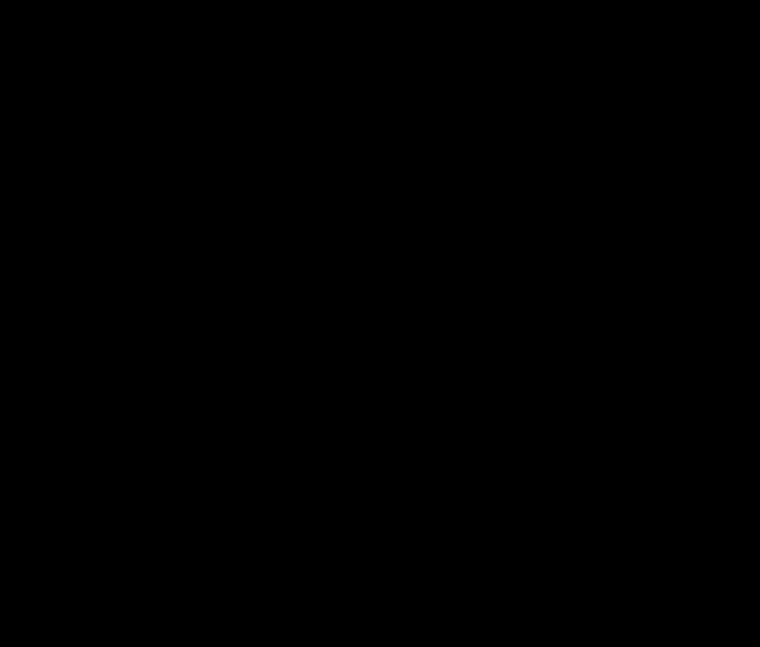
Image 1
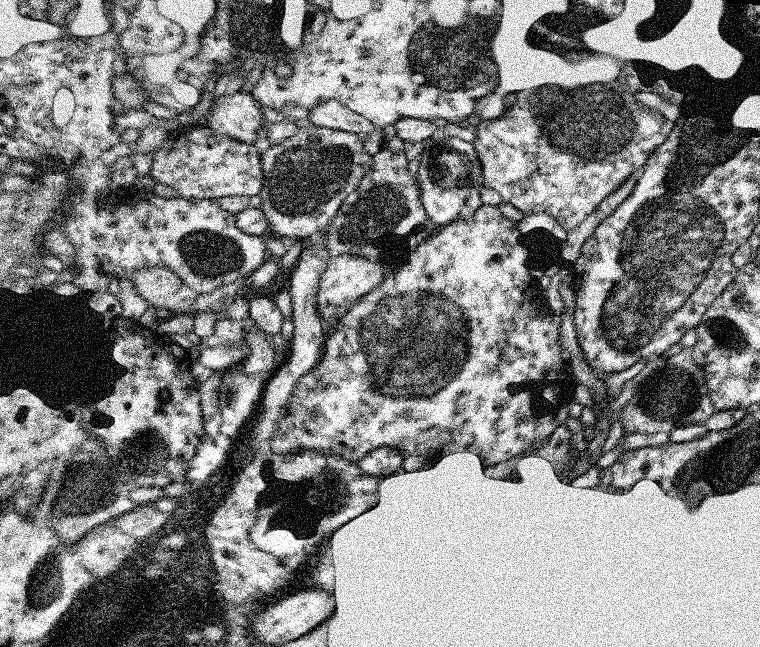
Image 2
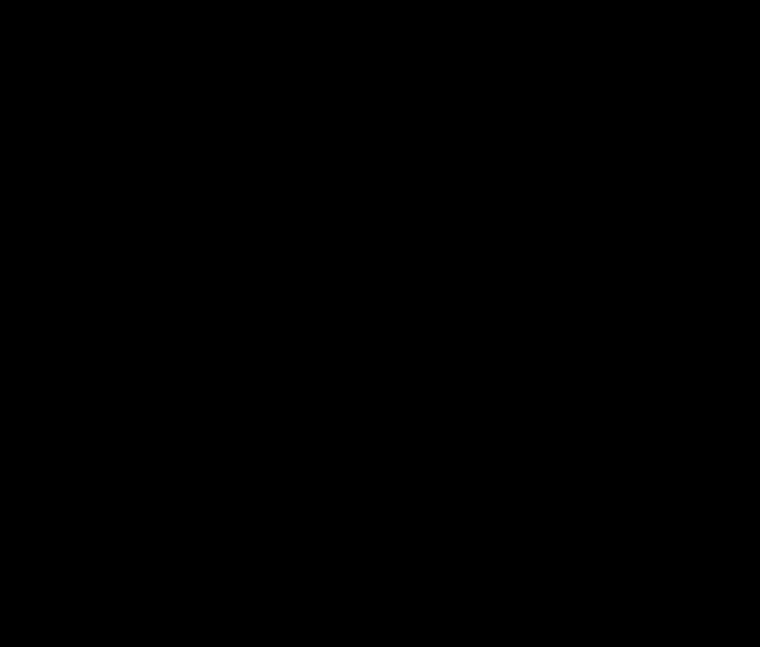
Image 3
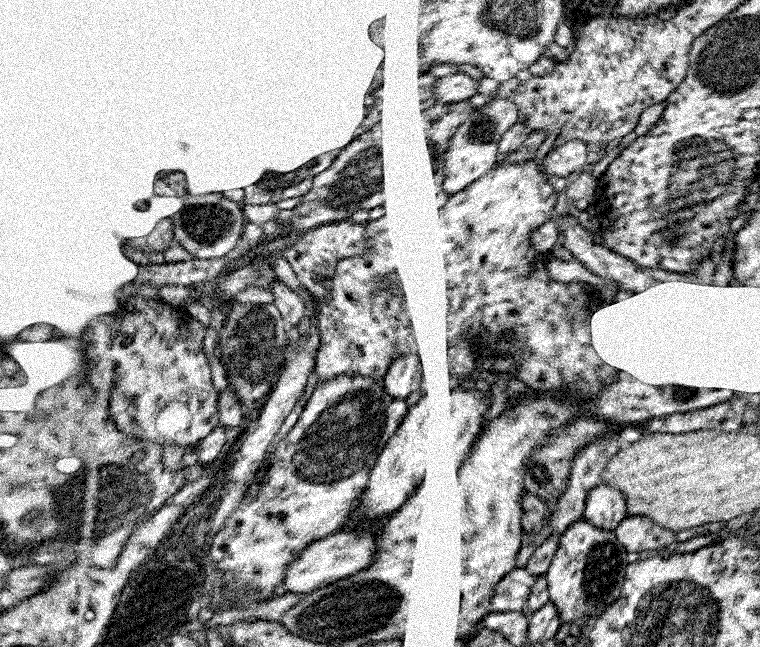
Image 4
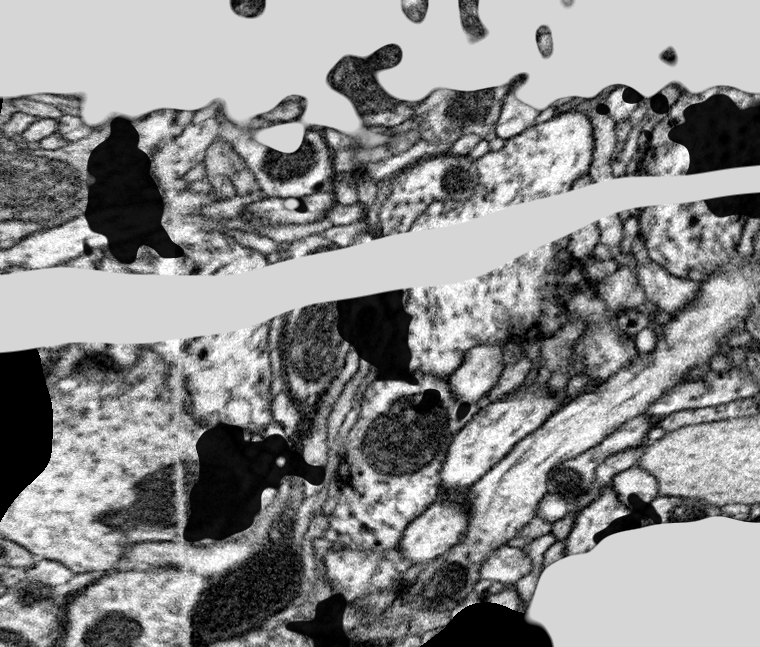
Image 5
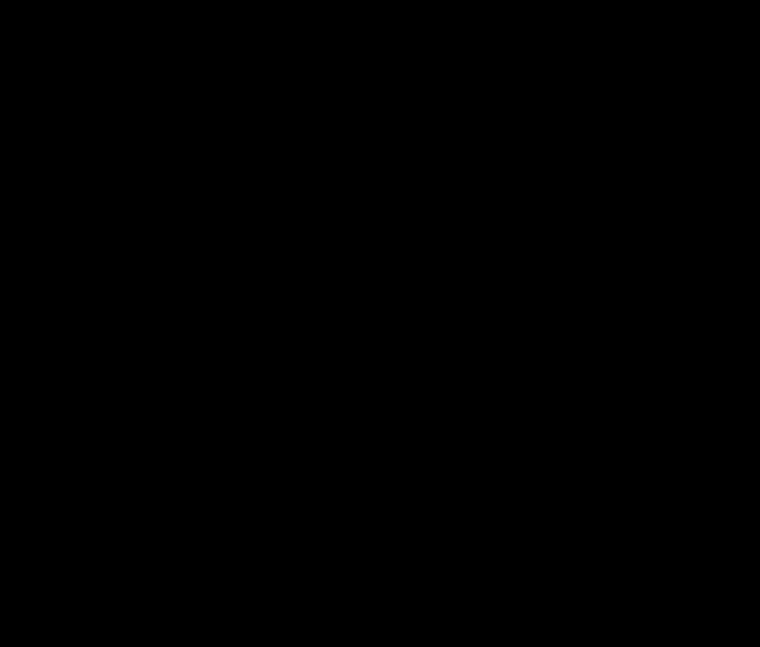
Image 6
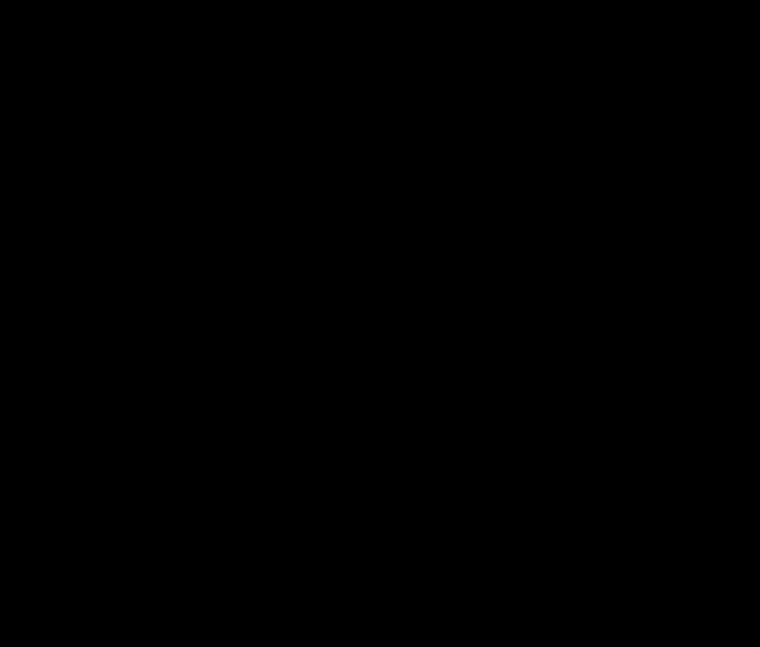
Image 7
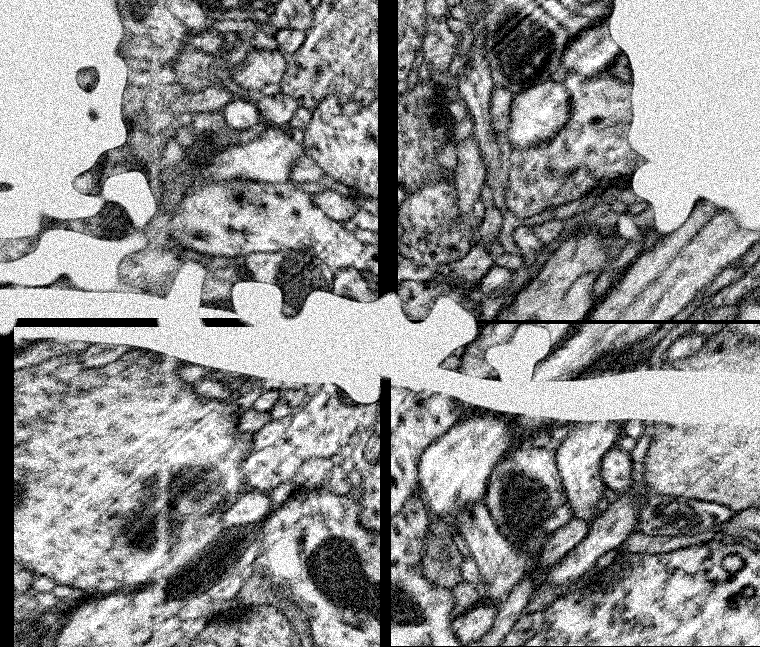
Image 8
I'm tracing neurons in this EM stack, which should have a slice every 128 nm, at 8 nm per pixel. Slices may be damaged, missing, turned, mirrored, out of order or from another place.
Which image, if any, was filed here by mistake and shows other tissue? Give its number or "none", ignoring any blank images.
none

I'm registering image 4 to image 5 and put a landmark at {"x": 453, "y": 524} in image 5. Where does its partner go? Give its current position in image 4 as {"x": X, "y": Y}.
{"x": 375, "y": 540}

